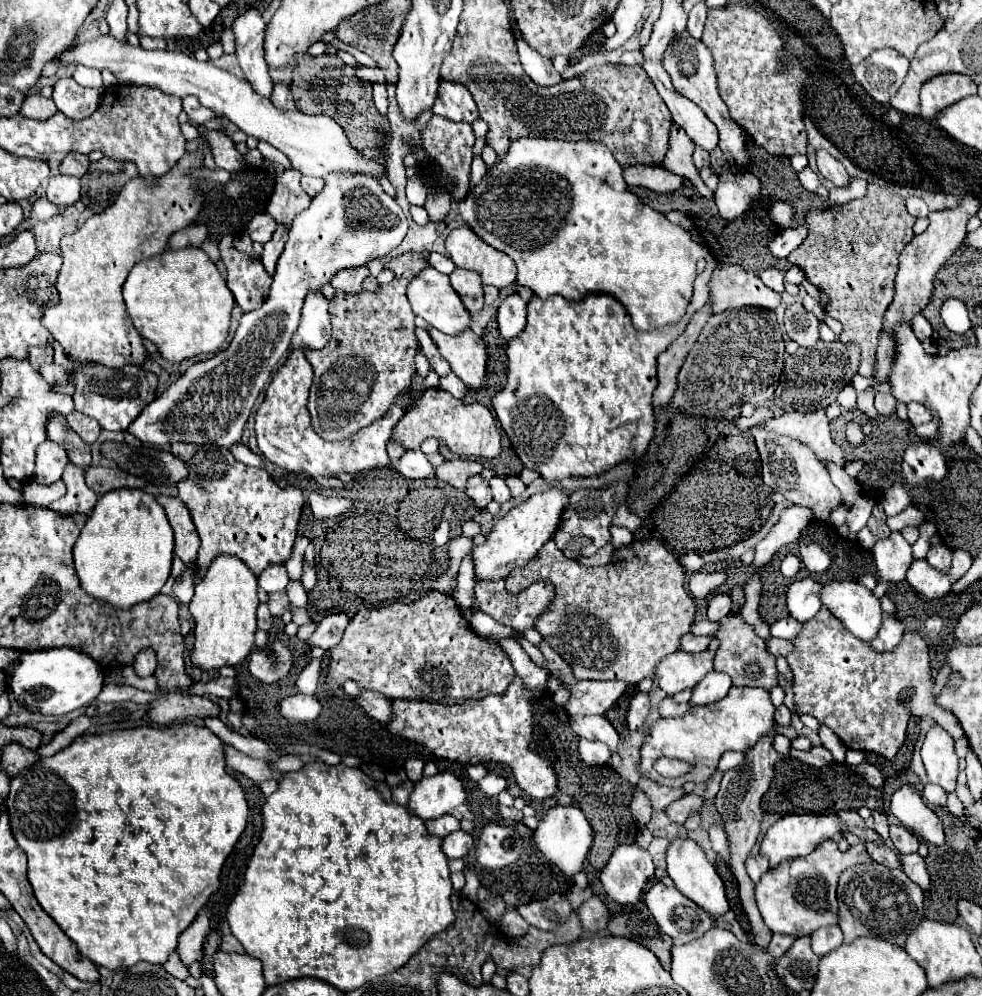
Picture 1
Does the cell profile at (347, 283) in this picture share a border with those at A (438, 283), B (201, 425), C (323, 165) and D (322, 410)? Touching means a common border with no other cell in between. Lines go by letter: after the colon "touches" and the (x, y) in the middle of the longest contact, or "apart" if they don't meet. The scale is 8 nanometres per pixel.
A: apart
B: touches (346, 268)
C: apart
D: touches (348, 292)

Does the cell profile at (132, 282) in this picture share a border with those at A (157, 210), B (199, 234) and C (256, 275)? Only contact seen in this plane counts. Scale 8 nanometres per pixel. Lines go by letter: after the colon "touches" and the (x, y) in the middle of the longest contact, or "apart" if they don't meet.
A: touches (123, 295)
B: touches (184, 247)
C: touches (230, 291)

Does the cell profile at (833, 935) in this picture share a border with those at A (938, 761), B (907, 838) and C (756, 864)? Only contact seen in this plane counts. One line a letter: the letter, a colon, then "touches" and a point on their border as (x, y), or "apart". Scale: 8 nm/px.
A: apart
B: apart
C: apart

